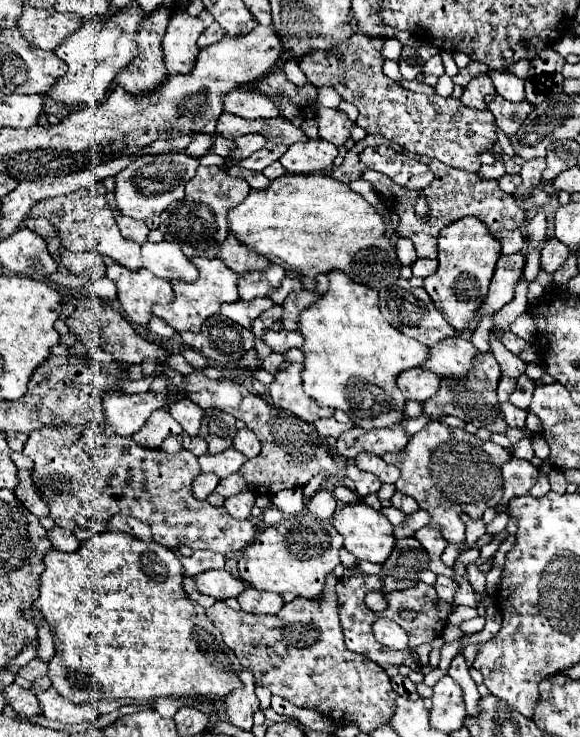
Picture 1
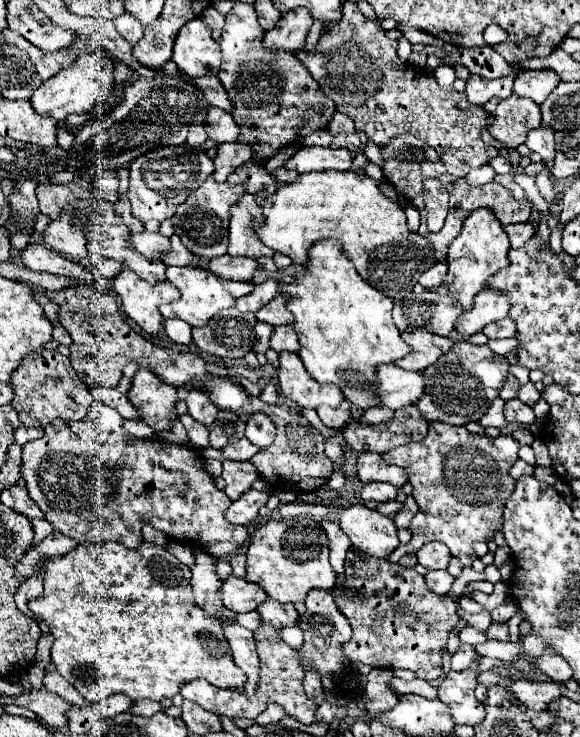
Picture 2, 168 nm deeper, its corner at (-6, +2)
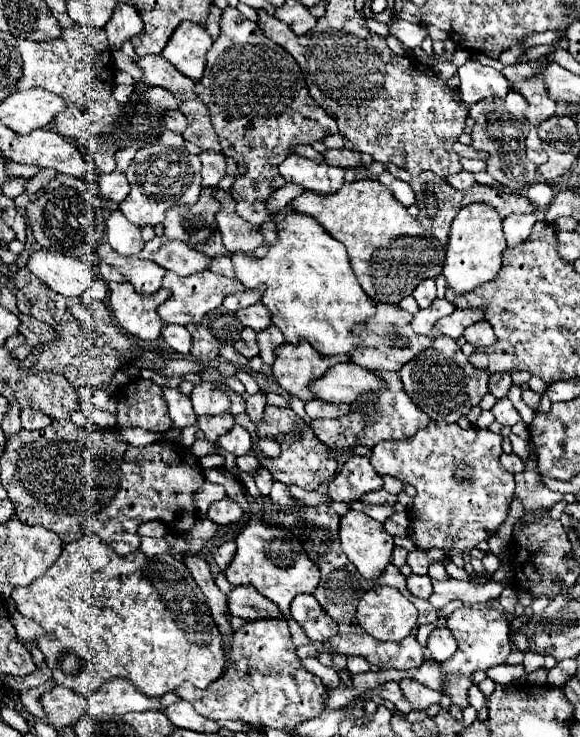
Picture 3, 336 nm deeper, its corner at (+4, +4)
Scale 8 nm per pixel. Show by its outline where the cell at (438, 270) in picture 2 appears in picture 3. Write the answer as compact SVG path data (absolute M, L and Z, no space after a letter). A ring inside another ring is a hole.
M425 279L425 283L419 283L413 291L413 297L421 309L429 307L435 299L435 279Z

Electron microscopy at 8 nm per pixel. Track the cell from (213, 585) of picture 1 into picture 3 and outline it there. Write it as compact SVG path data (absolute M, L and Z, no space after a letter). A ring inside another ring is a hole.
M233 587L227 595L229 613L241 617L243 621L257 621L257 619L283 619L281 611L275 607L273 601L265 599L253 587Z

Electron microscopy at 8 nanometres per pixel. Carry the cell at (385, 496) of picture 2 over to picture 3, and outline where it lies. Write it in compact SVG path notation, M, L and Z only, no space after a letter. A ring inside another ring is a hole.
M381 489L381 491L373 491L373 493L369 493L369 495L365 495L365 499L361 499L365 505L395 505L397 503L397 495L391 495L391 493L387 493L385 489Z

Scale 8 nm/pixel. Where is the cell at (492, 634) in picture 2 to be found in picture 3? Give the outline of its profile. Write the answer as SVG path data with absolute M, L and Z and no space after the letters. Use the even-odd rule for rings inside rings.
M461 607L453 611L447 619L447 629L451 629L453 637L457 639L459 649L449 657L445 663L441 663L441 669L445 673L445 693L451 695L453 705L465 709L467 703L467 689L471 687L471 673L479 669L489 669L493 665L501 665L507 661L507 655L511 653L509 645L509 625L501 611L481 607Z

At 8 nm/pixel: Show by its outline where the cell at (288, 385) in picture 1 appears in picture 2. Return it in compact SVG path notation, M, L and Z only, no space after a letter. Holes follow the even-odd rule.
M297 353L279 355L279 387L283 397L299 407L339 407L343 401L343 395L335 389L335 385L319 385L313 377L309 377Z

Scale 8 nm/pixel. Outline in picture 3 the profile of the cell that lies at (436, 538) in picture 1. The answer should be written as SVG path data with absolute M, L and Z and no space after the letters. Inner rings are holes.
M415 549L409 553L407 557L407 565L411 567L411 571L415 575L427 575L427 567L431 561L439 561L443 555L443 551L421 551L421 549Z

